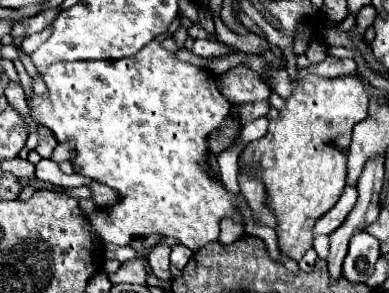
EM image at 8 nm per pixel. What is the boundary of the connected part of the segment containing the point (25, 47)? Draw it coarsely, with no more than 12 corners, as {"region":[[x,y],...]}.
{"region":[[50,26],[42,32],[26,36],[20,42],[24,54],[32,54],[44,40],[48,40]]}

